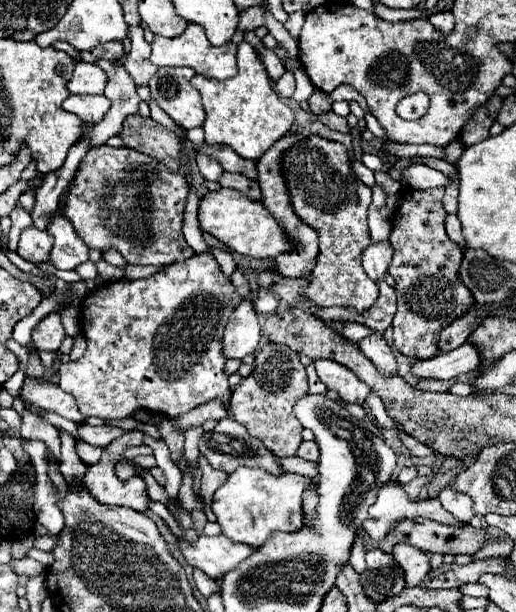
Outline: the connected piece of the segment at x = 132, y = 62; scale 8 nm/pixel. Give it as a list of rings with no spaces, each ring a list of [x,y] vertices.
[[[139,25],[130,26],[128,30],[131,40],[131,51],[129,51],[127,59],[125,59],[125,69],[127,69],[127,73],[133,77],[133,81],[137,85],[147,85],[149,79],[157,71],[157,67],[149,61],[151,47],[146,42],[143,31]]]

